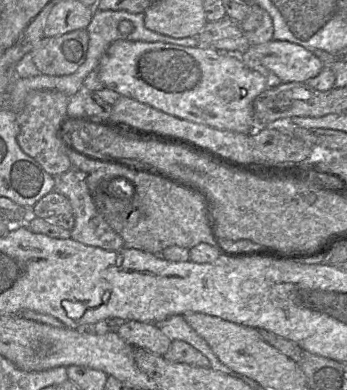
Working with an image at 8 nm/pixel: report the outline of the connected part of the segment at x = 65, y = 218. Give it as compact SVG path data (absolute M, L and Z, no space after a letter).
M52 191L43 196L30 210L30 216L43 218L62 228L72 230L75 224L75 217L72 206L67 197Z

